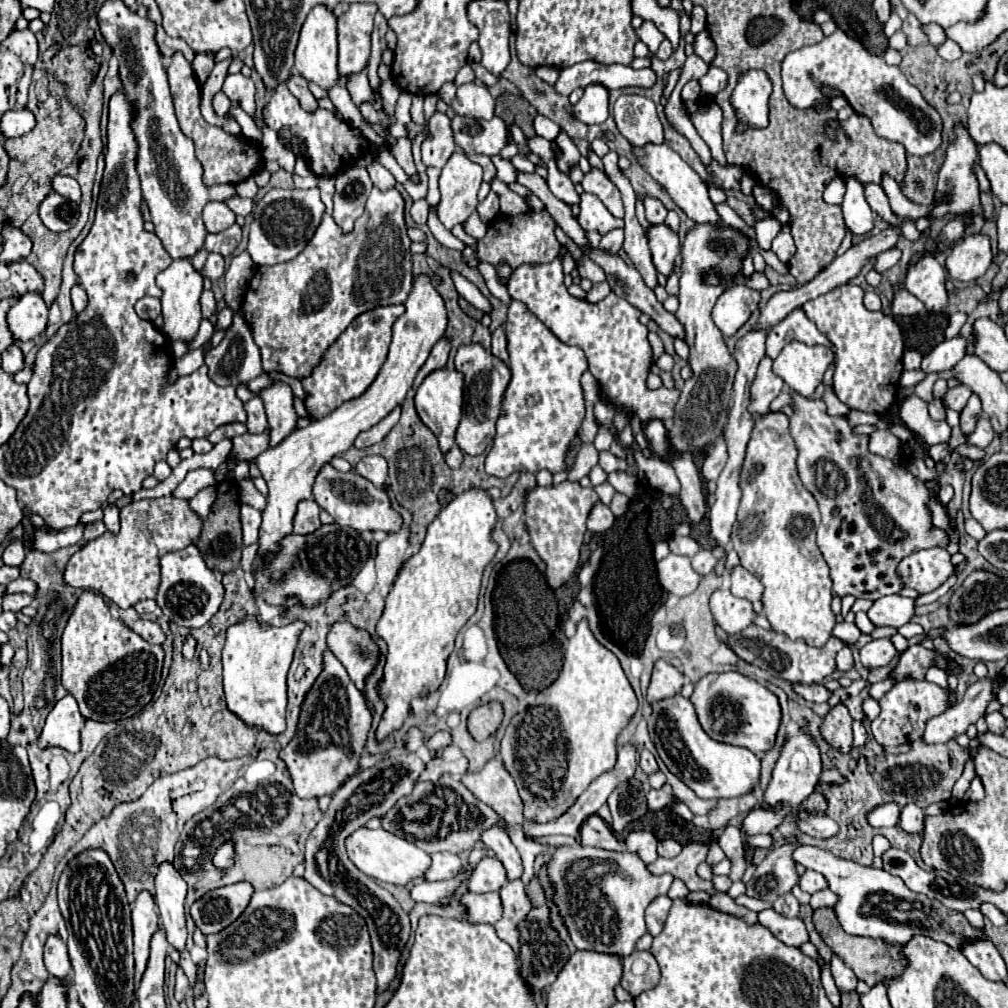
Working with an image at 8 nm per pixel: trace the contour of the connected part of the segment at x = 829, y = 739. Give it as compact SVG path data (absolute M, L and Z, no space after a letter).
M837 703L835 707L831 707L829 713L823 717L819 731L821 731L821 739L829 747L833 747L835 751L847 755L851 751L851 743L853 743L847 705Z

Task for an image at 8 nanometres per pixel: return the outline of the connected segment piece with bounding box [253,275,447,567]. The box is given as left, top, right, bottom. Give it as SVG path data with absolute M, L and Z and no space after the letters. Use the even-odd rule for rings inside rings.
M419 275L413 281L413 289L405 301L405 313L393 323L393 343L389 347L389 357L381 373L373 381L373 385L359 399L347 401L345 405L329 413L329 417L309 423L303 429L295 429L281 445L267 449L265 453L253 459L259 465L261 475L269 485L267 509L263 511L263 523L261 523L259 551L253 567L261 563L261 557L267 551L279 549L277 545L279 539L293 531L291 521L297 503L303 499L313 499L311 487L321 465L331 461L331 457L347 451L359 433L377 425L405 399L405 393L413 385L417 371L427 361L433 345L445 335L445 329L447 329L447 307L443 303L443 297L433 287L429 275Z

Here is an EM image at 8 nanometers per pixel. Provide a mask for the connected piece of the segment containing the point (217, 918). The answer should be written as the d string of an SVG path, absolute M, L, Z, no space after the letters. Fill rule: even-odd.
M233 883L213 889L191 905L191 917L203 935L219 933L245 911L251 893L253 887L249 883Z

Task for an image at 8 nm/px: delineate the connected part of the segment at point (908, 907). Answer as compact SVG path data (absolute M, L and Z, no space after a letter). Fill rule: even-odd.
M801 845L793 851L793 859L803 861L805 867L821 871L829 883L829 889L839 897L834 909L843 930L851 935L865 935L875 939L885 939L889 943L909 943L917 935L943 941L953 949L961 949L967 943L985 937L985 931L973 927L963 913L941 905L937 899L913 893L899 877L885 873L883 869L865 867L847 859L837 859L831 853Z

